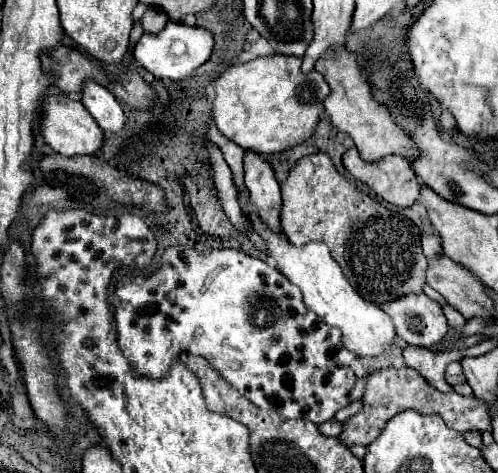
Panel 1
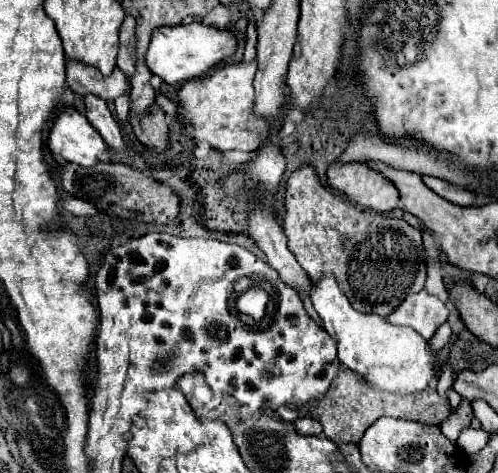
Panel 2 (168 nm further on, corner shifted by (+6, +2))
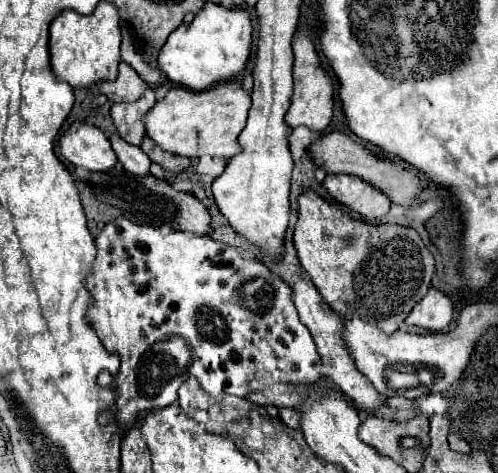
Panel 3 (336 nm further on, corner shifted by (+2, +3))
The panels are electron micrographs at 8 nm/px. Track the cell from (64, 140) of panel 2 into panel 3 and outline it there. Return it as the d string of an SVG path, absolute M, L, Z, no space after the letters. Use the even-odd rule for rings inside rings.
M76 121L60 137L60 153L88 171L108 171L116 163L116 153L104 133L84 121Z

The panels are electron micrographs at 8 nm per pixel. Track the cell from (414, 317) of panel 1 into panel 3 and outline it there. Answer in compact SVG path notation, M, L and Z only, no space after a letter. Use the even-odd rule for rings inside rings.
M430 287L426 297L414 305L404 323L428 331L446 331L452 317L454 317L454 305L448 299L448 295Z

